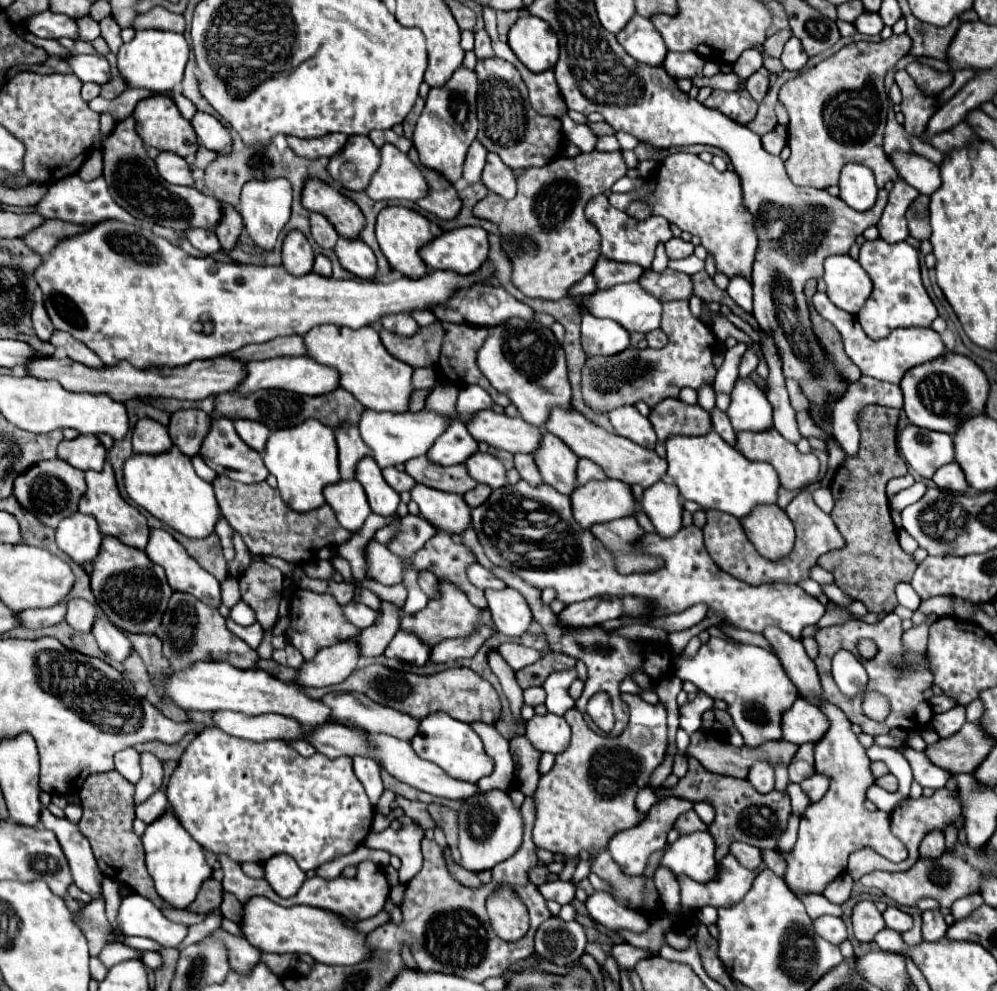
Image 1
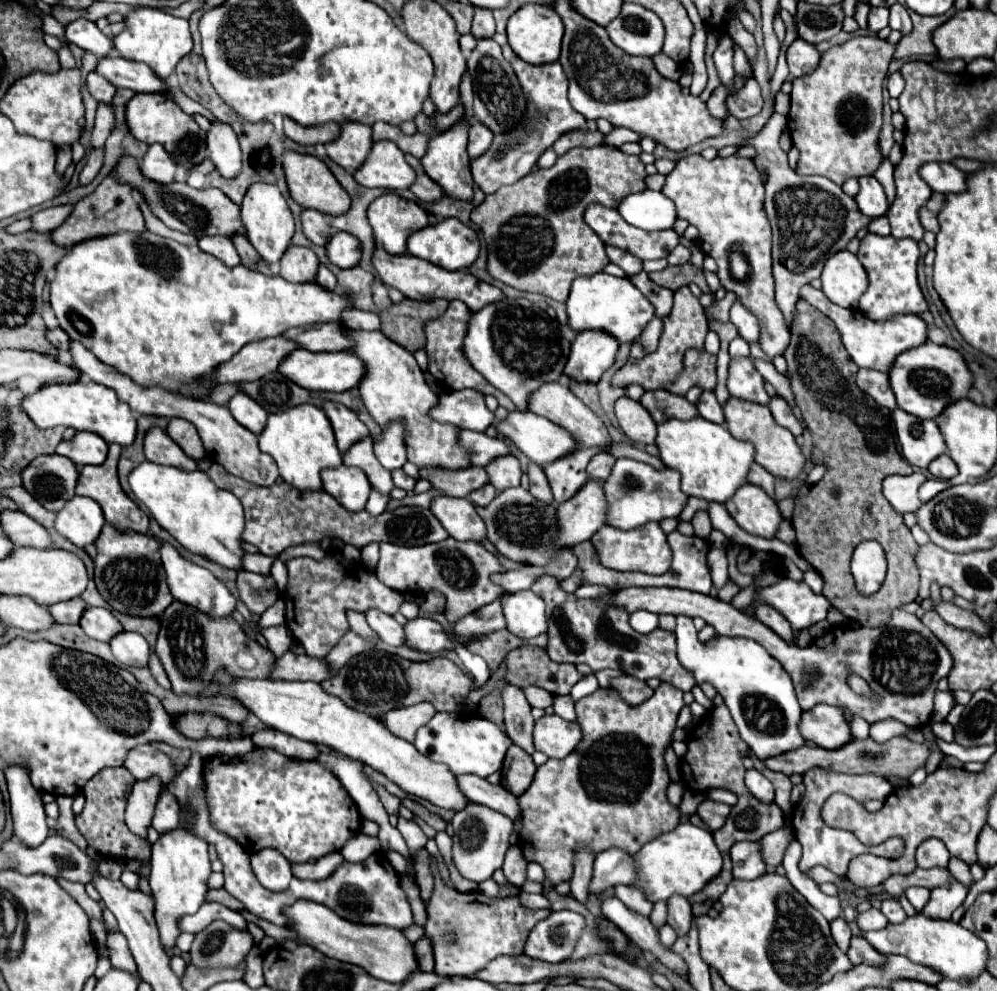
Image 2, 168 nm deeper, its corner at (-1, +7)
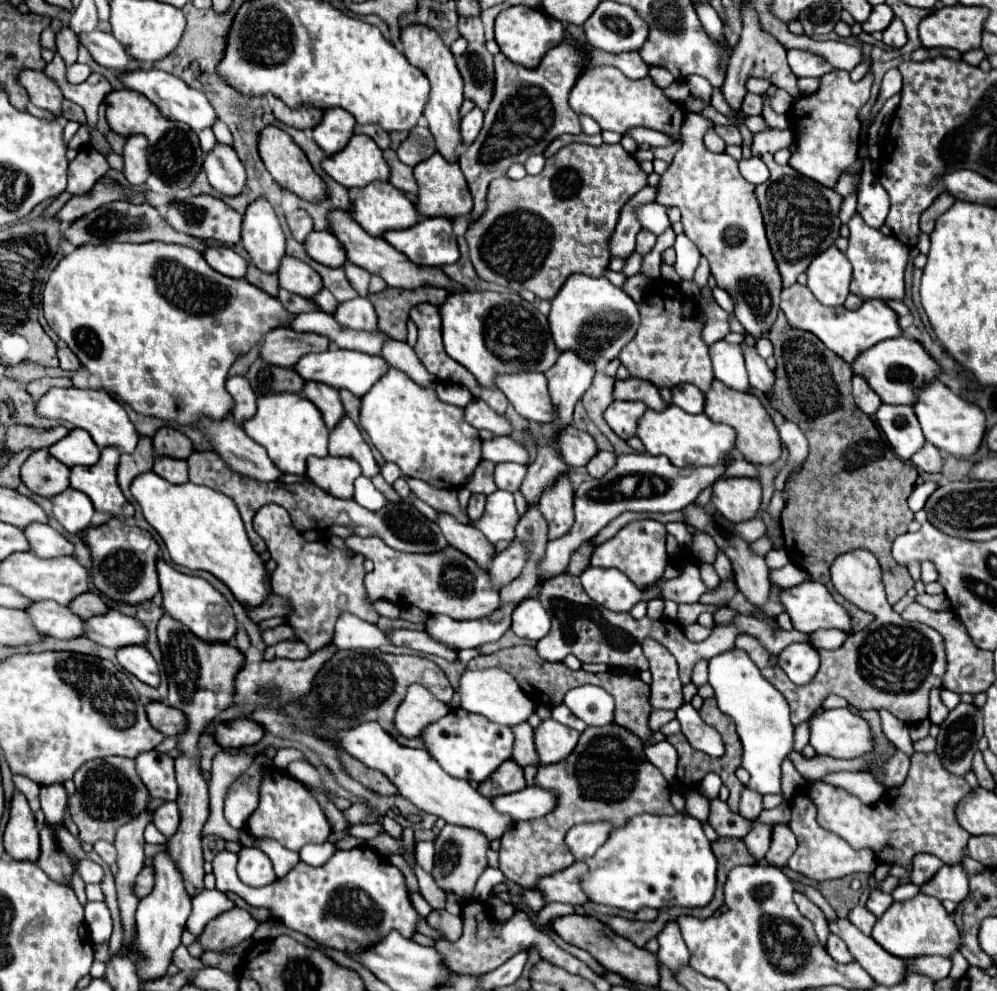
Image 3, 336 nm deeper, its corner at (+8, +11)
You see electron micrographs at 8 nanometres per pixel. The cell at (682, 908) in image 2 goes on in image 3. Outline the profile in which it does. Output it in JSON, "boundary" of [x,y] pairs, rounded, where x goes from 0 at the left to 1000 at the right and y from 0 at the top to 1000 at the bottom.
{"boundary":[[[670,929],[666,933],[666,937],[660,943],[660,952],[662,952],[660,968],[670,978],[678,980],[682,974],[690,972],[692,962],[690,962],[690,956],[688,956],[688,952],[686,952],[686,948],[682,943],[682,935],[680,935],[678,929]]]}

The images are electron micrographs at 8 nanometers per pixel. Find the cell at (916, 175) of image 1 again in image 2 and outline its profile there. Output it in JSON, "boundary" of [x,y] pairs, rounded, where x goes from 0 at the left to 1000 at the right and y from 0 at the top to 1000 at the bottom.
{"boundary":[[[928,164],[922,175],[936,193],[948,197],[970,193],[970,175],[962,173],[954,164]]]}

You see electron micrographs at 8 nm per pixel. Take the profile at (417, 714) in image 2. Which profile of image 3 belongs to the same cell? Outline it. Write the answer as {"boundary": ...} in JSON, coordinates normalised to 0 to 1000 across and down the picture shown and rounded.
{"boundary":[[[411,691],[405,707],[397,717],[395,734],[401,742],[413,746],[423,740],[427,730],[435,730],[435,726],[447,721],[447,717],[451,717],[451,713],[435,705],[435,701],[431,701],[431,697],[427,697],[423,691]]]}

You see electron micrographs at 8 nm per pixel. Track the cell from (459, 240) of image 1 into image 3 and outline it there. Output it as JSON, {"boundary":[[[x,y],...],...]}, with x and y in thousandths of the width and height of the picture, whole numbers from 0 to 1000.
{"boundary":[[[429,219],[411,231],[387,233],[385,241],[417,267],[445,269],[461,261],[457,235],[447,219]]]}

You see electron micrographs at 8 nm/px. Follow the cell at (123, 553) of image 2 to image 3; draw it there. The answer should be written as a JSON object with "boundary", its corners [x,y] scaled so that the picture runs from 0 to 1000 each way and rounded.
{"boundary":[[[110,524],[104,530],[90,532],[86,536],[86,550],[92,560],[92,588],[100,598],[114,606],[124,608],[144,608],[152,606],[160,598],[158,580],[156,580],[156,564],[158,564],[158,548],[148,536],[138,532],[130,532],[120,524]]]}

